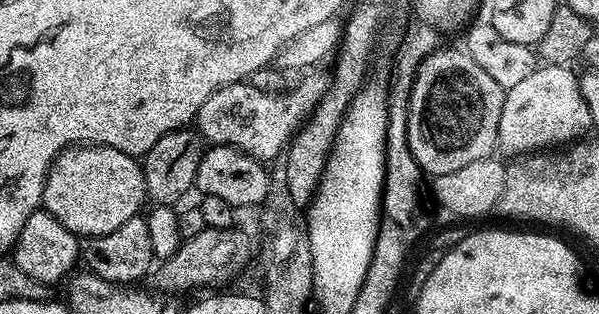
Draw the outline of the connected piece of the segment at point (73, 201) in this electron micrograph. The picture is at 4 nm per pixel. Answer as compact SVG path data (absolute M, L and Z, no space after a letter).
M81 144L62 150L49 167L41 197L41 206L55 216L63 228L86 239L123 228L127 220L142 213L141 205L146 205L146 202L142 163L132 154L96 144Z

